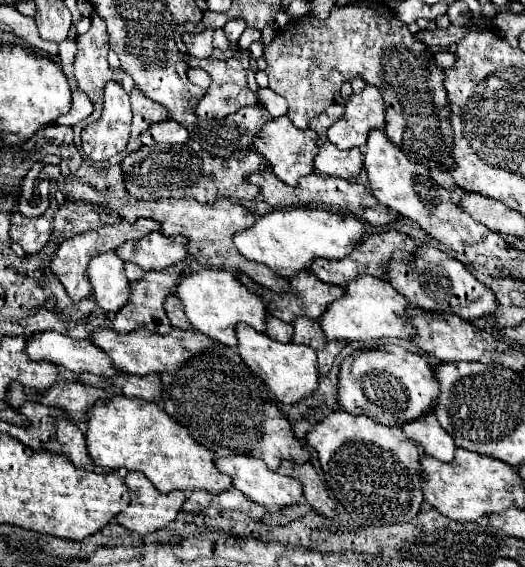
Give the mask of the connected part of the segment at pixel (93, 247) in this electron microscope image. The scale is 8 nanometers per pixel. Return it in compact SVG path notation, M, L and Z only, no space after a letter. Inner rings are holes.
M139 219L137 223L129 223L129 221L121 221L121 223L113 223L113 225L103 225L103 227L97 227L95 231L87 231L87 233L81 233L81 235L75 235L71 239L65 239L53 261L51 261L51 271L55 273L55 277L59 277L59 281L63 283L67 295L73 299L73 301L83 301L91 295L91 285L87 281L87 275L85 275L85 269L87 269L87 263L99 255L99 253L105 253L105 251L115 251L121 243L129 241L129 239L141 239L143 235L151 233L151 231L157 231L159 229L159 223L153 221L153 219Z

